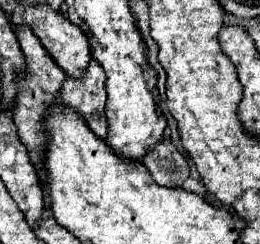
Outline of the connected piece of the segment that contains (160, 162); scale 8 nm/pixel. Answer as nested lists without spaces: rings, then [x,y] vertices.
[[[169,139],[161,141],[161,145],[143,157],[143,165],[163,187],[183,187],[185,179],[189,177],[189,165],[185,157],[173,147]]]

